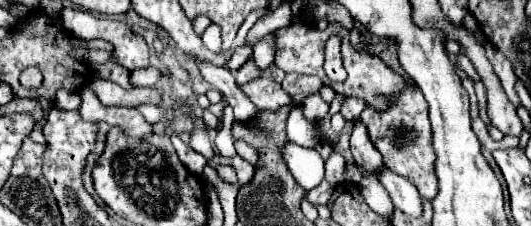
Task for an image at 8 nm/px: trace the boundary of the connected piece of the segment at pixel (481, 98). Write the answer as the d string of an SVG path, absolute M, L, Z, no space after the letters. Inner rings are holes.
M476 82L476 84L474 84L474 88L476 88L476 96L478 96L480 116L482 116L482 120L484 120L486 124L490 124L490 118L488 118L488 114L486 114L486 92L484 92L484 86L482 86L482 82Z

